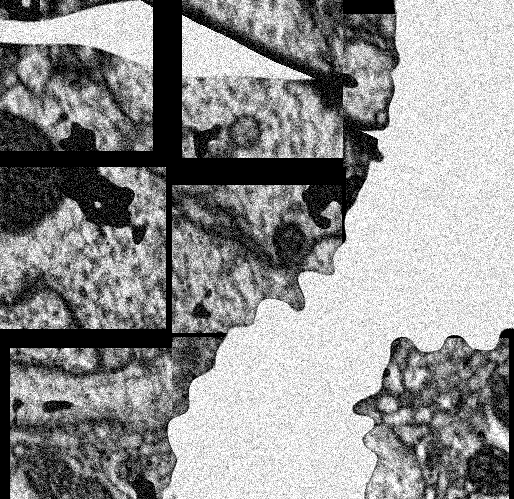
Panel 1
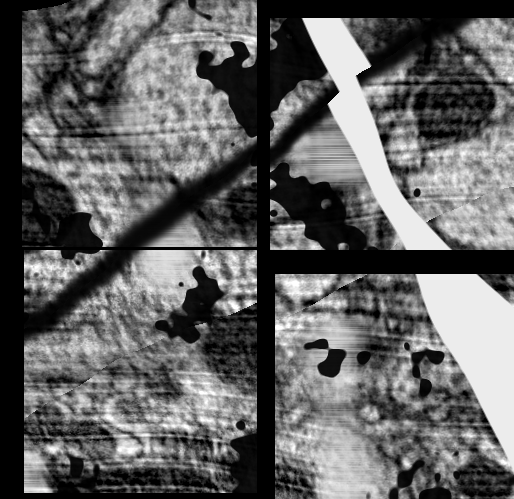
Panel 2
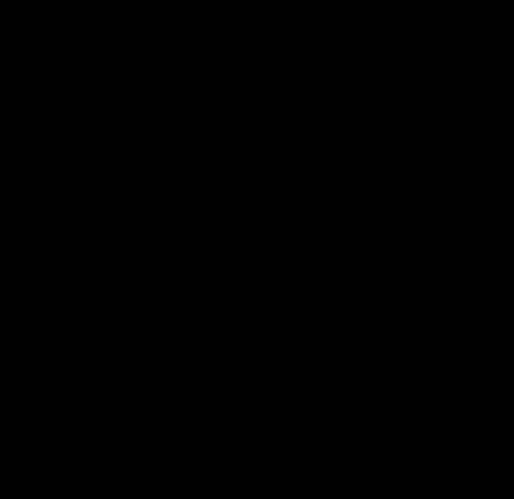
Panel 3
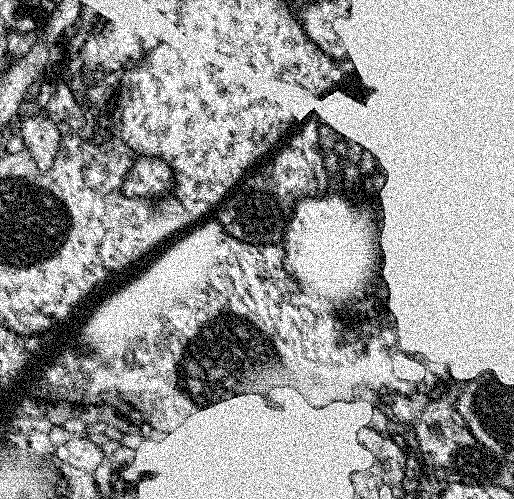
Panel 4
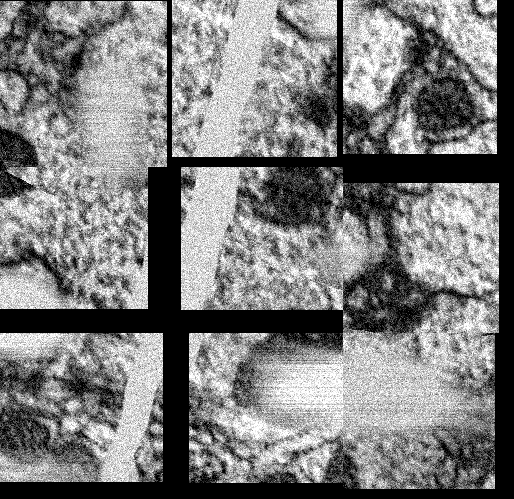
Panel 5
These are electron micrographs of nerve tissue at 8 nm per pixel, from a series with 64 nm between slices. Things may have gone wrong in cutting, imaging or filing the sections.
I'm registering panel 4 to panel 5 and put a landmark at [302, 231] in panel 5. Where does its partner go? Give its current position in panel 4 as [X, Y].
[266, 255]

